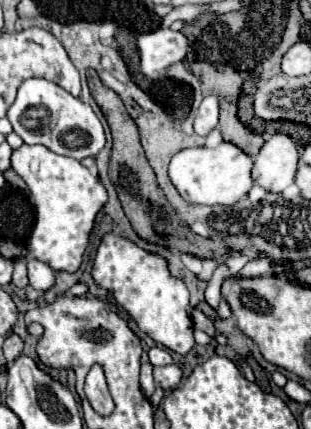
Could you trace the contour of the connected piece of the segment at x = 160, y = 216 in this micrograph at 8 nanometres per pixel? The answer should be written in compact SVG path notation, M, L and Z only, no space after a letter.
M95 70L87 72L87 82L89 82L89 90L91 96L95 98L97 106L101 108L111 134L113 134L113 154L111 154L111 162L109 162L109 178L119 194L119 200L123 204L125 216L129 218L133 230L139 234L139 238L153 242L153 244L161 244L161 246L169 246L169 248L177 248L183 254L193 254L197 258L223 258L227 256L229 248L223 242L215 242L209 238L201 238L197 234L193 234L187 224L183 224L183 220L177 216L177 212L171 208L171 204L167 202L163 190L159 188L157 180L155 180L155 172L153 168L147 164L147 158L143 154L143 146L139 142L137 136L137 128L135 122L131 120L131 116L127 116L127 110L123 108L121 98L111 92L107 86L101 84L99 76Z

